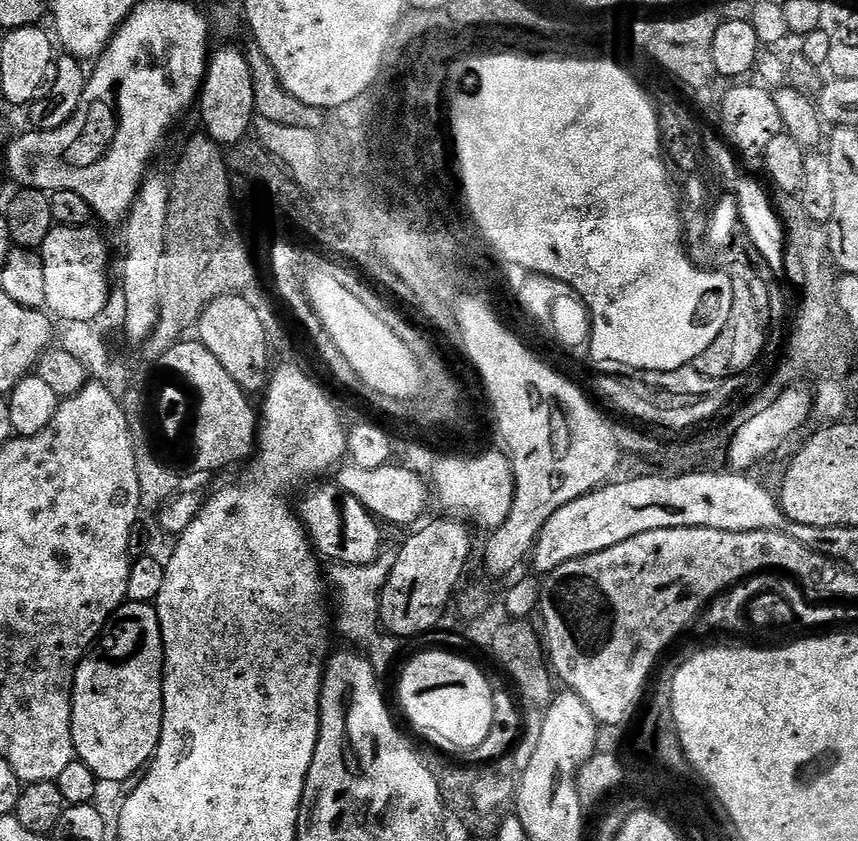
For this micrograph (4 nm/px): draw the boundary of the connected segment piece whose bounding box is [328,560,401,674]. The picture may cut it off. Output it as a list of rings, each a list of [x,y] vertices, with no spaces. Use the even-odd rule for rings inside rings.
[[[377,560],[372,564],[359,564],[358,566],[350,566],[349,564],[333,565],[330,568],[330,578],[328,577],[329,585],[334,586],[334,594],[336,596],[336,604],[340,607],[338,612],[338,630],[343,638],[364,648],[362,649],[367,656],[369,663],[372,665],[374,672],[382,674],[395,658],[401,644],[392,636],[383,634],[380,629],[378,616],[378,600],[382,587],[387,580],[387,569],[383,561]]]

